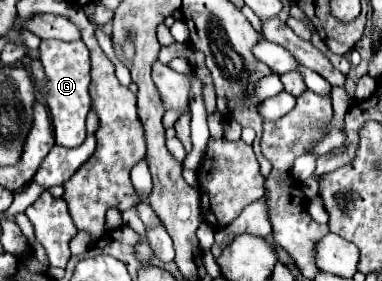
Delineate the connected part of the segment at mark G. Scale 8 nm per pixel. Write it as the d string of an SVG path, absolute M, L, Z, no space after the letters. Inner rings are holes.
M44 39L40 43L40 63L46 75L46 105L52 115L54 137L56 145L62 147L78 147L86 139L86 115L90 111L90 51L84 47L84 41L58 41L58 39Z

